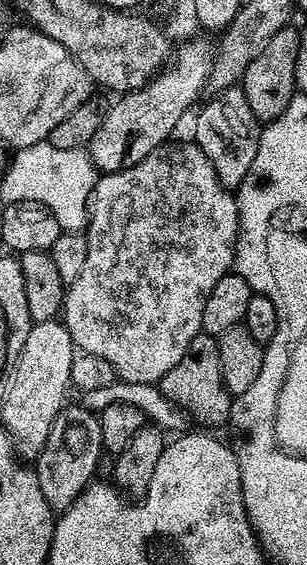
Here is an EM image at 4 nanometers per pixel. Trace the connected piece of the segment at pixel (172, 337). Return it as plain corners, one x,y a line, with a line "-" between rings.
165,142
155,148
142,162
130,166
126,170
103,173
97,179
92,198
88,201
88,226
86,235
86,262
78,278
74,278
72,284
67,285
64,293
64,306
62,309
62,322
70,334
73,345
79,351
86,354
95,354
105,362
114,366
117,377
124,382
146,382
159,385
160,380
186,354
186,346
194,342
194,338
202,330
202,310
206,306
206,298
210,298
210,290
218,282
218,278
229,275
233,271
236,258
236,239
240,233
240,215
236,205
235,195
229,189
222,186
222,182
216,177
214,166
206,154
194,142
188,144
172,144

